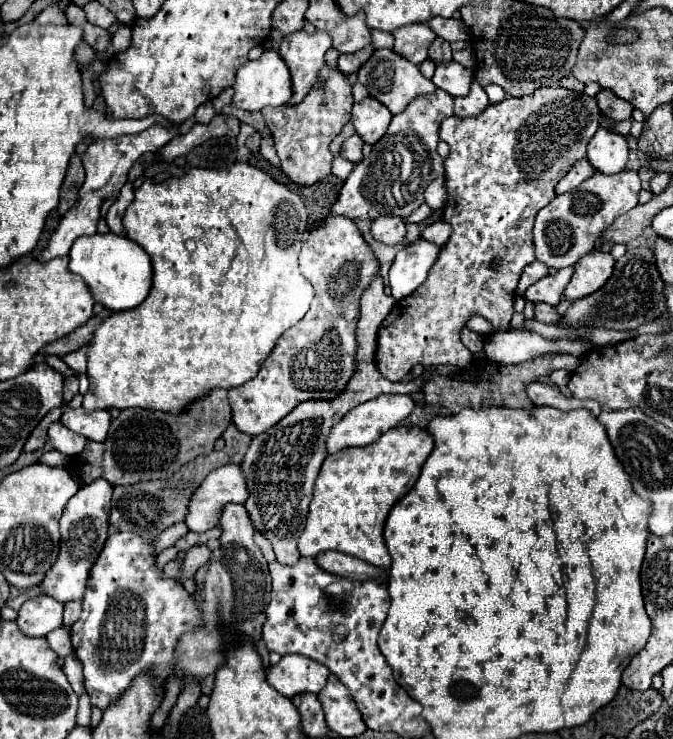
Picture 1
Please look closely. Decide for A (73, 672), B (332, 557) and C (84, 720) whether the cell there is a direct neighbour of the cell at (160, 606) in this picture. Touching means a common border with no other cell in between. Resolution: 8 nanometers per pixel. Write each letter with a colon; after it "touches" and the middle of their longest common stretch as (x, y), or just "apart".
A: touches (82, 669)
B: apart
C: touches (89, 698)

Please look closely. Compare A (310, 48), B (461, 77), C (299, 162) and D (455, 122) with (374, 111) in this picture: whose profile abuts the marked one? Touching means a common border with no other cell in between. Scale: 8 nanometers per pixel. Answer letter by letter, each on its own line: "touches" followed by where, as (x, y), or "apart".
A: apart
B: apart
C: touches (351, 111)
D: apart

